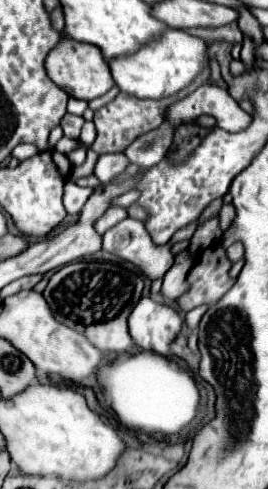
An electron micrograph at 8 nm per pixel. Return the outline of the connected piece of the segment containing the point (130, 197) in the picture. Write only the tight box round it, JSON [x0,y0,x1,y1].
[111,191,139,209]

